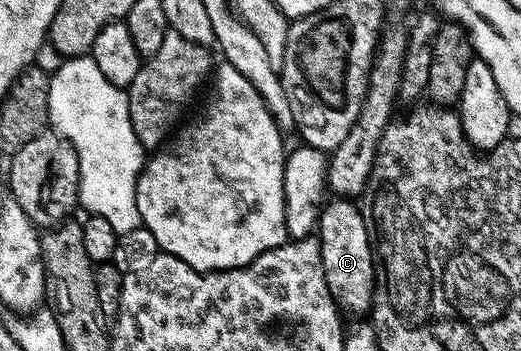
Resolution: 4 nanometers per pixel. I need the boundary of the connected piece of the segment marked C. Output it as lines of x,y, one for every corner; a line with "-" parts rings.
333,198
321,206
316,226
316,240
320,247
324,279
334,296
334,304
354,315
369,312
373,306
375,288
374,253
368,239
367,225
361,208
349,198

